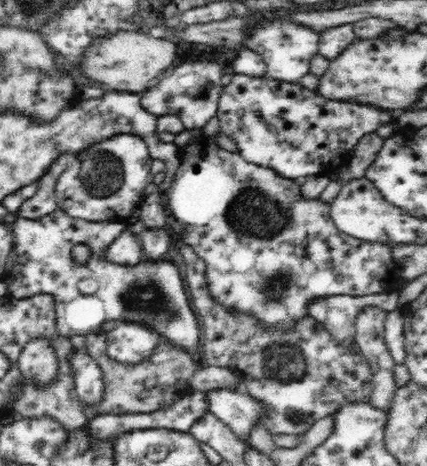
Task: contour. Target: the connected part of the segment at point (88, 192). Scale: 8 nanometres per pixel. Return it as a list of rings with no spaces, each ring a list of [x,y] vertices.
[[[130,133],[89,145],[74,156],[57,179],[58,209],[70,217],[95,223],[124,222],[144,198],[152,161],[146,140]]]

